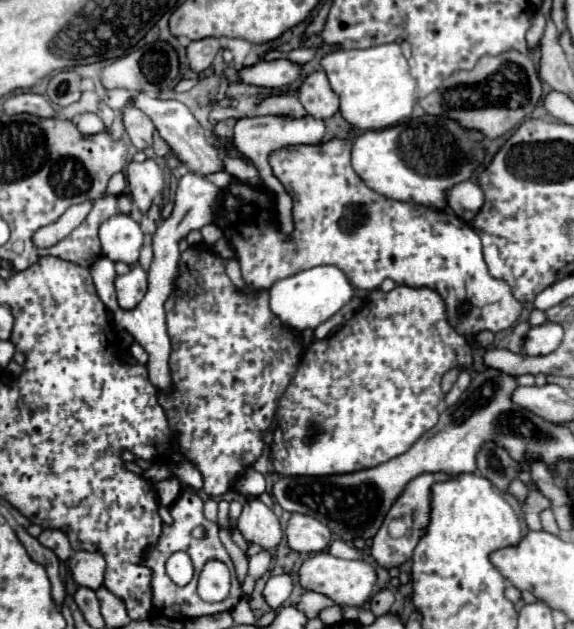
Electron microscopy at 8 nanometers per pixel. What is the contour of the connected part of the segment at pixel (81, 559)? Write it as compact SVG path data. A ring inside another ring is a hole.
M76 552L70 558L70 572L78 586L98 590L104 582L104 568L106 562L100 552Z

